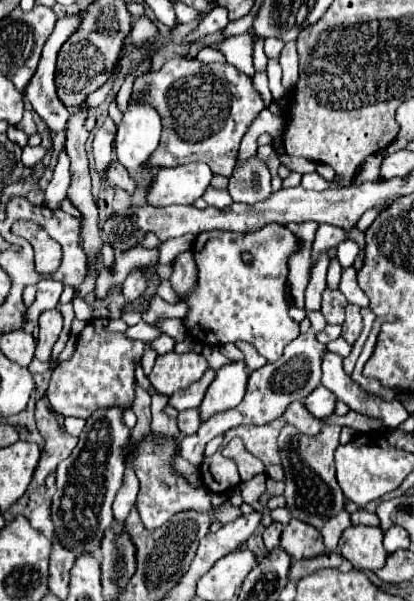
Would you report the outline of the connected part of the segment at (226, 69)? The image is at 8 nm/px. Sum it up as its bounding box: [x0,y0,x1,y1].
[134,59,264,177]

